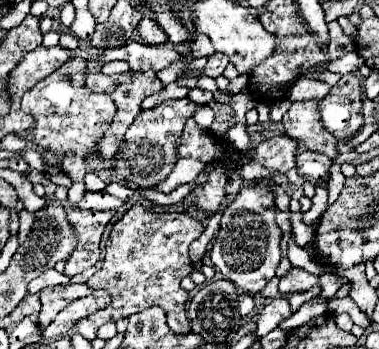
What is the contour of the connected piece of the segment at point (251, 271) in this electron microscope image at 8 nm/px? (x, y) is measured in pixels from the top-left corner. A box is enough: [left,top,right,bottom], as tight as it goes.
[211,180,281,294]

